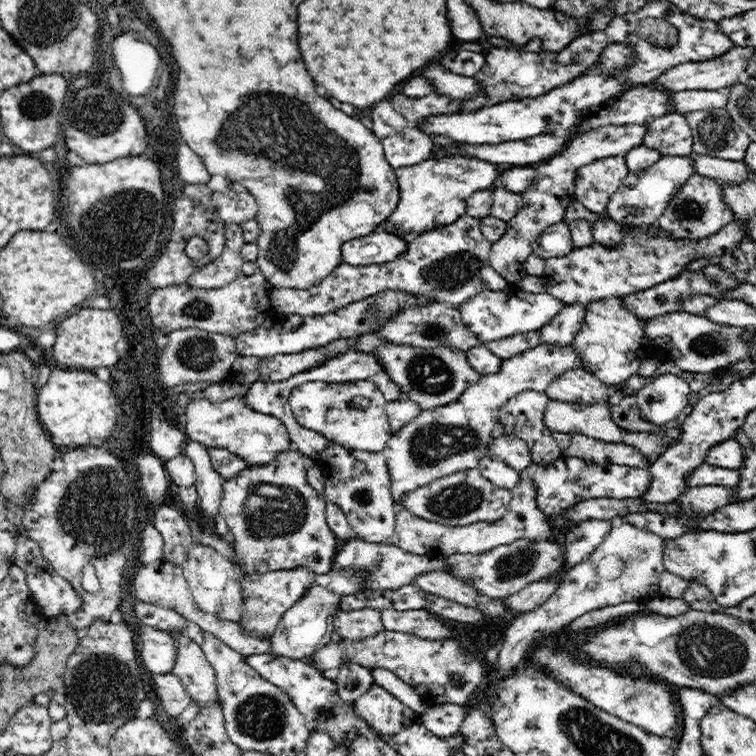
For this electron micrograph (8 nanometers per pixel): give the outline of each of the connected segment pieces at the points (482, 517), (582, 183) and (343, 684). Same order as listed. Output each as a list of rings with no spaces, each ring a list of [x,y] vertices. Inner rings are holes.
[[[464,469],[433,480],[430,484],[423,485],[422,488],[404,492],[399,500],[399,508],[414,516],[447,527],[466,527],[472,523],[491,524],[495,520],[500,520],[508,512],[511,500],[511,490],[492,484],[488,479],[482,477],[477,469]]]
[[[624,156],[602,158],[577,171],[575,199],[590,212],[601,213],[629,174]]]
[[[346,662],[339,669],[336,682],[338,693],[345,702],[356,702],[375,684],[374,677],[368,668]]]

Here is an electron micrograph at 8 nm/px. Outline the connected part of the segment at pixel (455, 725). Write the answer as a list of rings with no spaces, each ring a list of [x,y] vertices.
[[[429,705],[427,710],[421,714],[420,724],[438,738],[451,738],[459,734],[467,712],[467,705]]]

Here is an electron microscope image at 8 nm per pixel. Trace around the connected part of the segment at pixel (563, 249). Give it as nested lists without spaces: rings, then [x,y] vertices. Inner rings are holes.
[[[561,222],[548,228],[536,242],[534,242],[533,255],[547,259],[561,257],[575,248],[569,225]]]

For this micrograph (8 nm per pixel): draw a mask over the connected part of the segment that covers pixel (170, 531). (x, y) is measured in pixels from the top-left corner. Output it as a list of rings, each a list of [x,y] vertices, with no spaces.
[[[164,504],[155,511],[153,525],[162,535],[164,541],[164,561],[182,567],[193,543],[190,525],[182,519],[178,509]]]

